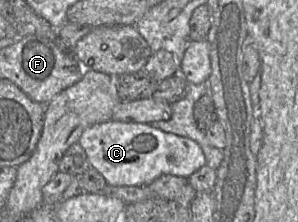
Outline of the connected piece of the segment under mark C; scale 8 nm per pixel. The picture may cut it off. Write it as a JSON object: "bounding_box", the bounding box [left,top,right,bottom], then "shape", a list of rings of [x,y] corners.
{"bounding_box":[78,120,205,187],"shape":[[[110,120],[87,128],[78,143],[84,149],[89,166],[95,168],[111,187],[147,186],[162,175],[189,178],[205,165],[205,157],[200,146],[192,139],[165,133],[149,124],[124,123]]]}

